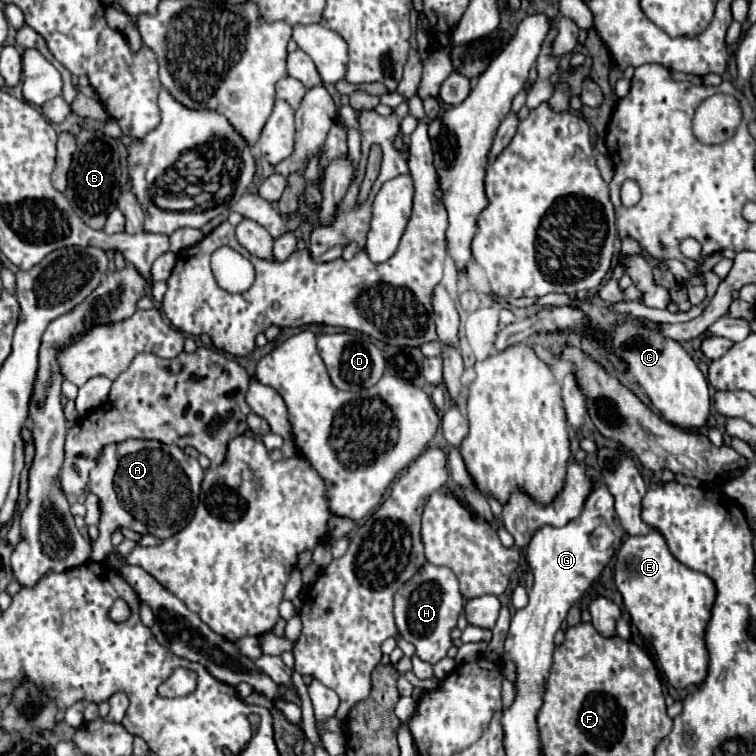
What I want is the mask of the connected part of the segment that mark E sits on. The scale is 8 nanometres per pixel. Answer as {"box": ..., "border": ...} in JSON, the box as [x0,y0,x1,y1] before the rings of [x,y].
{"box":[615,530,717,690],"border":[[[651,530],[647,536],[627,536],[621,544],[615,564],[615,584],[631,623],[651,642],[655,660],[669,678],[669,684],[677,690],[703,684],[709,668],[705,630],[717,596],[713,580],[677,562],[665,546],[661,532]]]}

